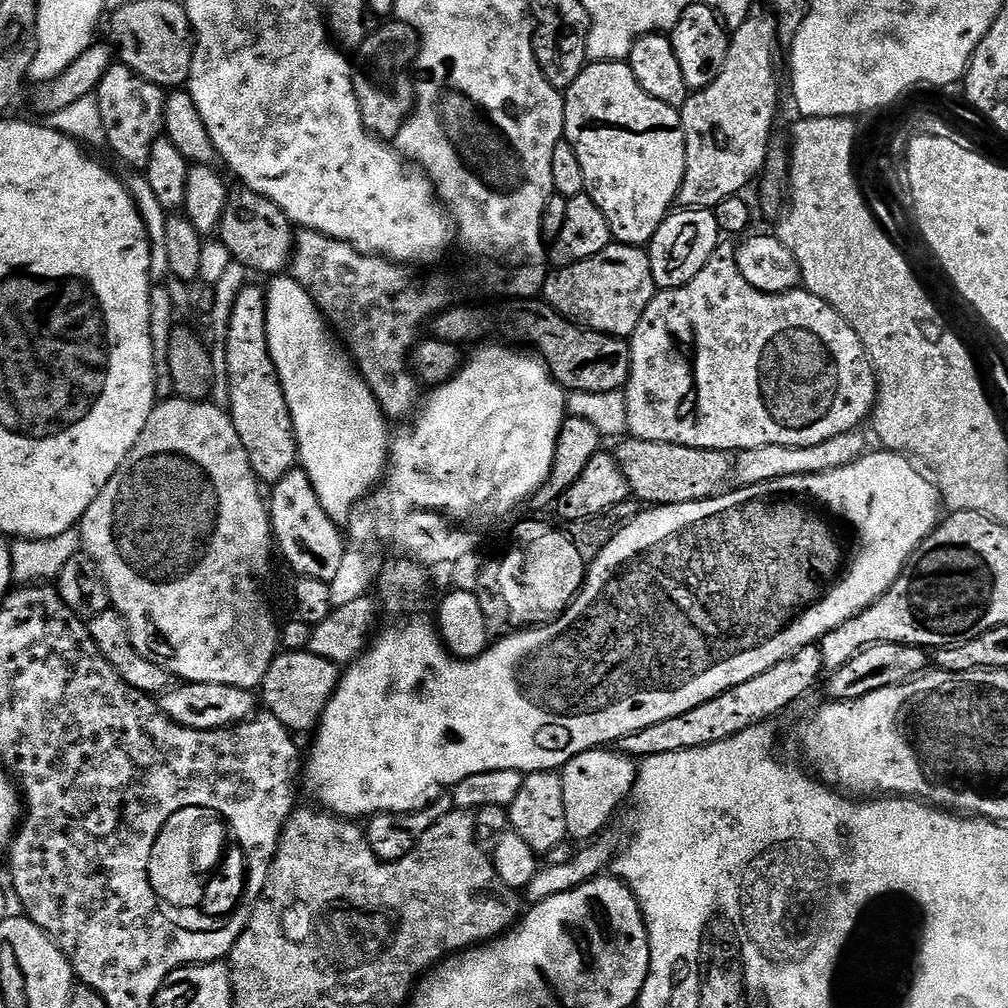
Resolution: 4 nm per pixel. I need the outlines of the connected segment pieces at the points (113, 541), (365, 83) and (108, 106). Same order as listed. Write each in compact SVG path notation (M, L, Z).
M173 398L157 403L152 409L134 450L130 450L126 462L122 462L114 478L106 482L98 498L94 498L90 510L86 510L79 522L83 551L94 558L106 582L111 607L126 622L134 650L138 650L142 658L154 662L154 666L162 666L162 670L169 672L177 681L190 684L210 682L218 686L256 690L263 685L266 670L270 670L270 662L274 662L278 655L281 647L280 628L272 617L272 604L268 601L268 583L272 580L272 552L274 556L272 517L268 515L265 493L263 496L260 491L262 485L250 466L246 446L242 446L242 438L238 438L238 430L234 430L234 422L227 411L203 400Z
M399 22L381 23L360 42L360 64L358 60L358 67L352 74L352 85L358 98L362 122L379 140L395 141L412 113L412 106L416 103L416 90L413 77L408 77L408 68L410 72L417 51L418 37L415 30L409 24Z
M116 62L108 69L94 93L98 102L98 111L102 114L102 126L106 126L108 148L124 164L129 164L132 170L143 170L150 162L150 149L154 142L161 139L164 130L164 98L165 89L159 84L151 84L125 64Z

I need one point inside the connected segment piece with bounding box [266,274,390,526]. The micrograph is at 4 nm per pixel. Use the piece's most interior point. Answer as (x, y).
(342, 441)

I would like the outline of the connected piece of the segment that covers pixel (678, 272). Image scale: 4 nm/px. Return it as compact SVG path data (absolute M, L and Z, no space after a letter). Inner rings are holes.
M685 208L673 211L658 226L654 238L648 245L646 251L650 258L650 274L654 274L654 282L657 289L680 288L714 254L714 250L722 242L722 233L718 226L718 218L715 211L710 208Z

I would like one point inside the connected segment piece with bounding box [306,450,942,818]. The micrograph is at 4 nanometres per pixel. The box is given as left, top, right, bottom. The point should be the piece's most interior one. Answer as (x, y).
(686, 601)

